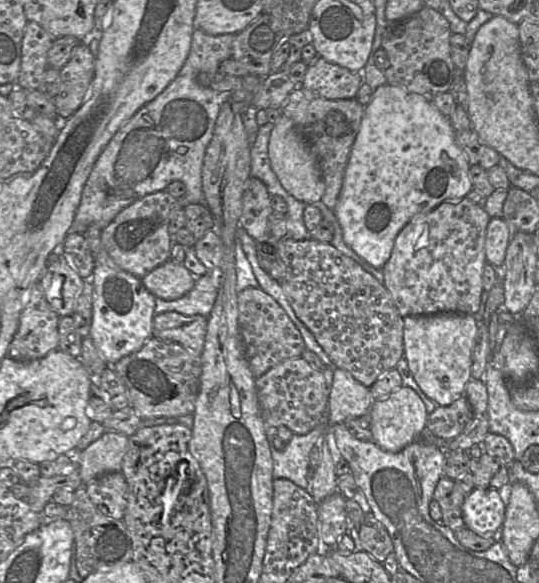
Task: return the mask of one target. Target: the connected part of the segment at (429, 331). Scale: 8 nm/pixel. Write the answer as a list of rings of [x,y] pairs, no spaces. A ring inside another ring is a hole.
[[[446,312],[403,318],[404,357],[421,390],[438,406],[448,406],[464,395],[471,380],[478,322],[473,314]]]

